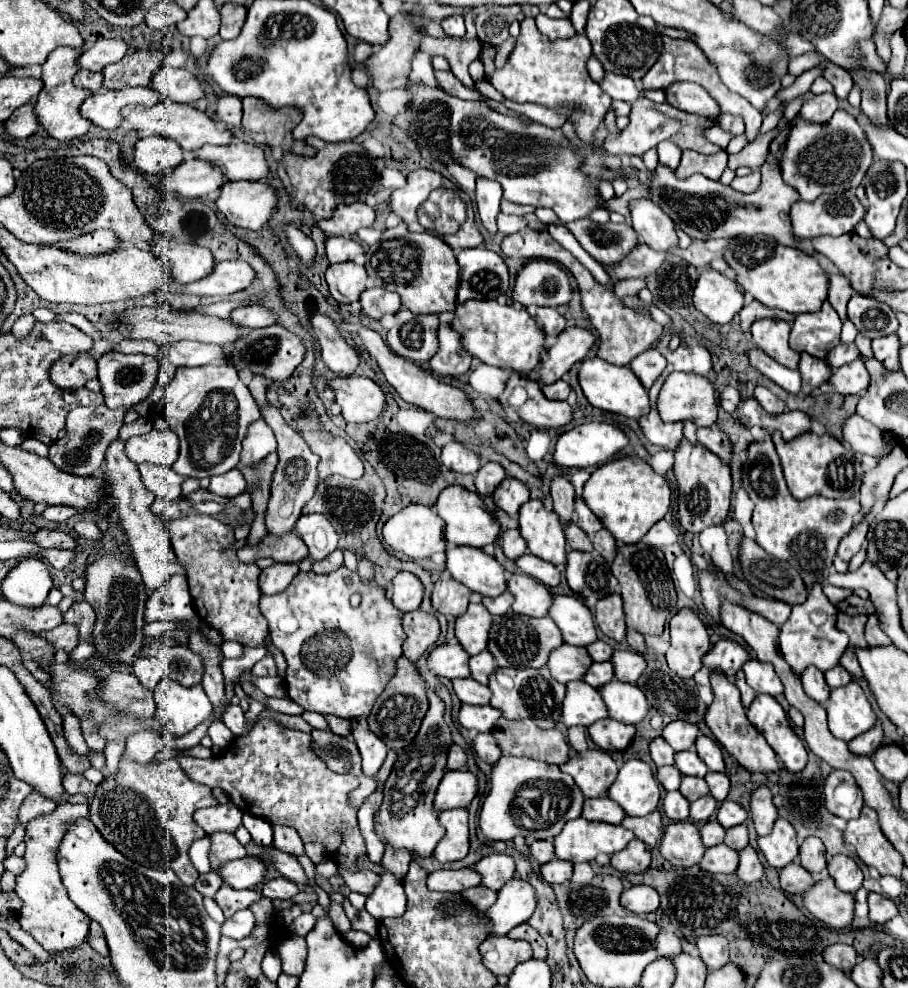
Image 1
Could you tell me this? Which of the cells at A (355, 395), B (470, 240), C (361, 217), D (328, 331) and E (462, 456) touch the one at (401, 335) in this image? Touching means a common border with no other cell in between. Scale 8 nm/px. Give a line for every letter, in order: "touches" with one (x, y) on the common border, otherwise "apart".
A: apart
B: apart
C: apart
D: apart
E: apart

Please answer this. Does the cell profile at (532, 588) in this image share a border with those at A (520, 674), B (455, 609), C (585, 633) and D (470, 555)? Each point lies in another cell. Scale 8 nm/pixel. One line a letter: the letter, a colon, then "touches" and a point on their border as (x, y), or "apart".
A: apart
B: apart
C: touches (552, 603)
D: touches (506, 582)

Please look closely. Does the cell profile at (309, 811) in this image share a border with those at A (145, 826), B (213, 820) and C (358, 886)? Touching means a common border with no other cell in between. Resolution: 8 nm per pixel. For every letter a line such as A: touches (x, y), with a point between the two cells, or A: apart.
A: touches (190, 778)
B: touches (236, 807)
C: touches (346, 867)

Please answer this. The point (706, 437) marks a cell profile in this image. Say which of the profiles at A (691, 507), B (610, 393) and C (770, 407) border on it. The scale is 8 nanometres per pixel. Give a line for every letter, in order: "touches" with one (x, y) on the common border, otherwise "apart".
A: touches (712, 452)
B: apart
C: apart

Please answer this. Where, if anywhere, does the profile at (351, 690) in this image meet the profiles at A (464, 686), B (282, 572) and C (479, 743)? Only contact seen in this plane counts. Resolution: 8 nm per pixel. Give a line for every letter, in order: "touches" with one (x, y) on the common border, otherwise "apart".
A: apart
B: touches (285, 589)
C: apart

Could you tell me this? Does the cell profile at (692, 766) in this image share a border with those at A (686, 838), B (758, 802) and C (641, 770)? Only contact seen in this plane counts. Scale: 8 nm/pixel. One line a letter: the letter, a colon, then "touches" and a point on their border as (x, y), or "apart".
A: apart
B: apart
C: apart

